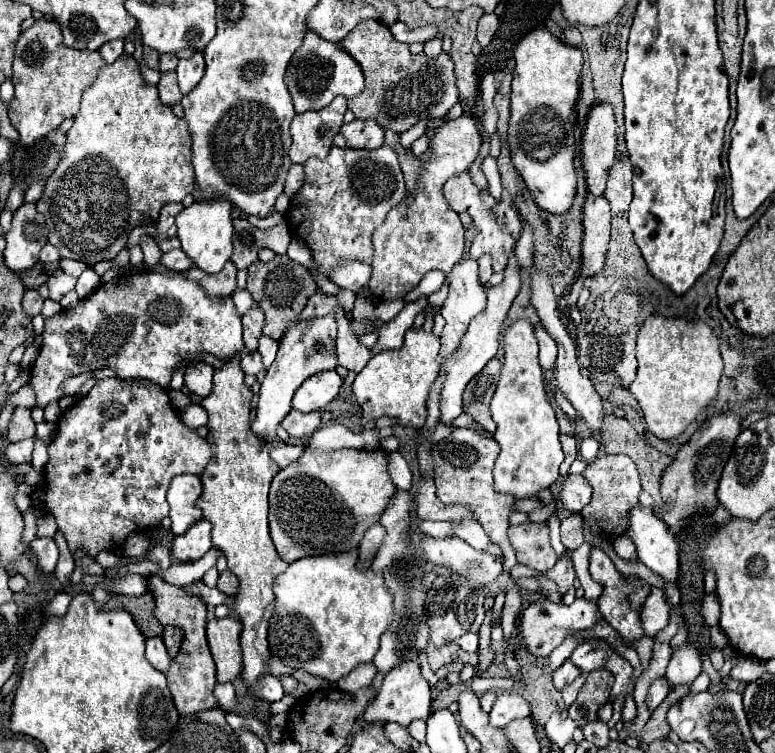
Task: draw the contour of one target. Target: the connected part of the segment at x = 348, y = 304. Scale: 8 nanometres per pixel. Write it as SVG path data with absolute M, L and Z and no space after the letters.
M341 290L341 292L337 292L337 300L341 302L341 306L347 310L347 312L351 312L353 310L353 306L355 306L355 292L351 292L351 290Z

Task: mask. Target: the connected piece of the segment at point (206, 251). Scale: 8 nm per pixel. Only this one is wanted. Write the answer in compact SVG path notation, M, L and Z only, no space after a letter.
M211 198L193 202L191 206L183 208L183 212L177 216L177 236L181 240L183 252L195 262L197 268L209 274L217 274L225 262L229 262L233 254L233 222L231 222L231 202L227 198Z

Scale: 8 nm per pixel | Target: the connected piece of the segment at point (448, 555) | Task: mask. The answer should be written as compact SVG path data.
M423 536L419 540L419 548L423 548L423 556L427 562L451 568L453 572L465 576L473 588L491 584L503 568L501 556L475 550L465 540L455 536L443 540Z

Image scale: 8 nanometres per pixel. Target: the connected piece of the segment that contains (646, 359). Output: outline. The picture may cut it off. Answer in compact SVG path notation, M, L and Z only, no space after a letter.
M651 314L637 334L637 376L629 390L639 400L647 428L663 440L679 436L717 396L723 360L719 340L703 320Z

